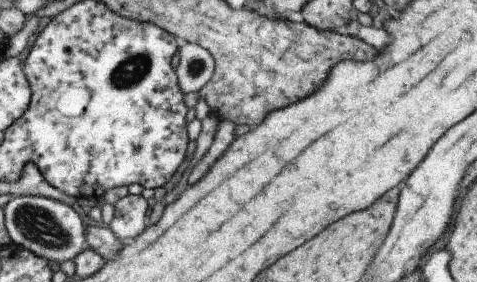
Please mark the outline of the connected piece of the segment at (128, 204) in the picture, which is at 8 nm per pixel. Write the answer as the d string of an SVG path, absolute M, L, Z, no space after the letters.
M126 195L113 204L112 220L106 226L118 238L134 238L144 230L148 204L140 195Z

